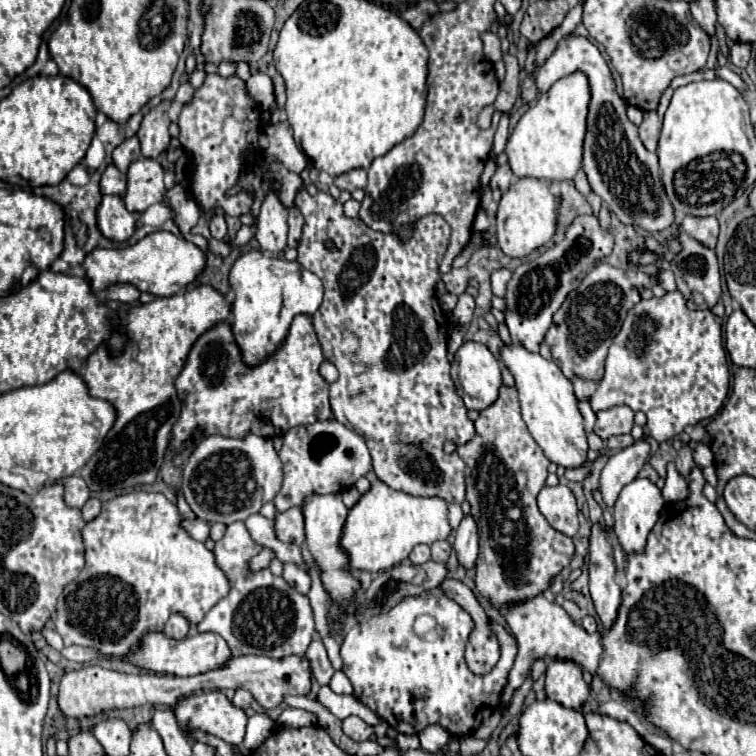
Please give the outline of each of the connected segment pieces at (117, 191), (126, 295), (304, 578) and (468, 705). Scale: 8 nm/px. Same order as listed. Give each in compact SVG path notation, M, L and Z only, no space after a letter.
M108 165L102 173L100 189L106 195L124 195L126 191L126 175L116 169L116 165Z
M112 285L112 289L106 291L106 297L118 303L132 303L138 299L138 295L140 291L134 285Z
M284 563L284 573L282 577L298 591L298 593L308 593L310 591L310 575L296 563Z
M440 587L424 591L420 595L404 597L388 613L380 613L364 623L358 623L344 635L344 643L340 647L340 655L344 661L342 671L350 679L358 701L364 703L368 709L372 709L380 719L384 719L396 731L406 735L418 735L426 725L438 723L450 735L456 737L470 735L482 725L482 721L486 721L492 715L494 707L500 705L500 697L506 687L508 673L512 669L512 663L516 659L516 649L518 649L512 635L504 629L504 637L500 633L502 655L498 665L488 675L476 675L468 669L464 661L464 645L472 627L474 627L472 617L456 601L448 599Z

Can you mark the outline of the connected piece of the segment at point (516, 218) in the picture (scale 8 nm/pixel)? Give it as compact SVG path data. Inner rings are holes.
M518 179L510 185L508 193L502 195L496 217L496 243L508 257L526 257L540 245L548 243L556 233L558 209L556 197L550 193L548 183L540 179Z

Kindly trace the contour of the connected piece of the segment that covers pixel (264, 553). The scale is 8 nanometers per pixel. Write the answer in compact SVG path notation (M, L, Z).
M262 549L262 551L250 561L250 569L256 571L256 569L264 569L264 567L268 567L268 563L270 563L272 557L274 557L274 553L272 553L270 549Z

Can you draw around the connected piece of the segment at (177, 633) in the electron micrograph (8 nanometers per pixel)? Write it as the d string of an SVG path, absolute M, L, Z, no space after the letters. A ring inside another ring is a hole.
M174 613L174 615L168 619L164 631L166 631L170 637L176 637L176 639L186 637L186 635L188 635L188 619L186 619L182 613Z

